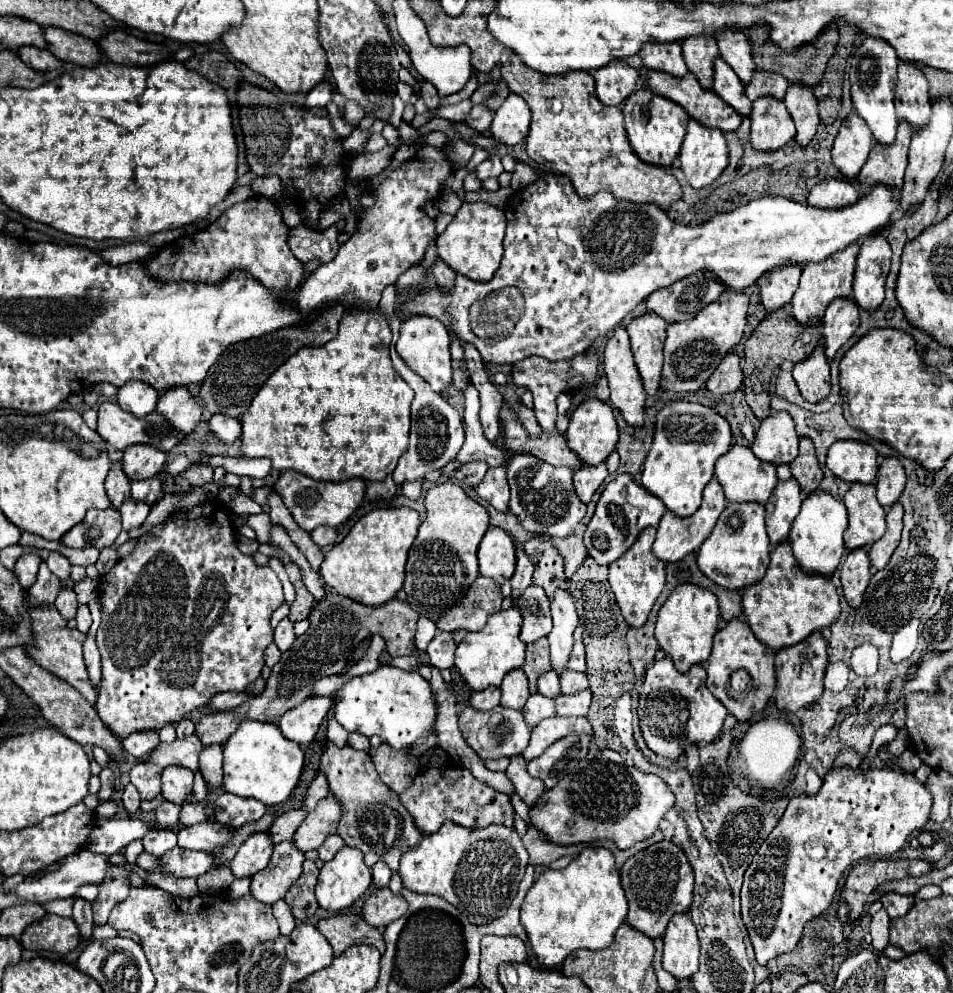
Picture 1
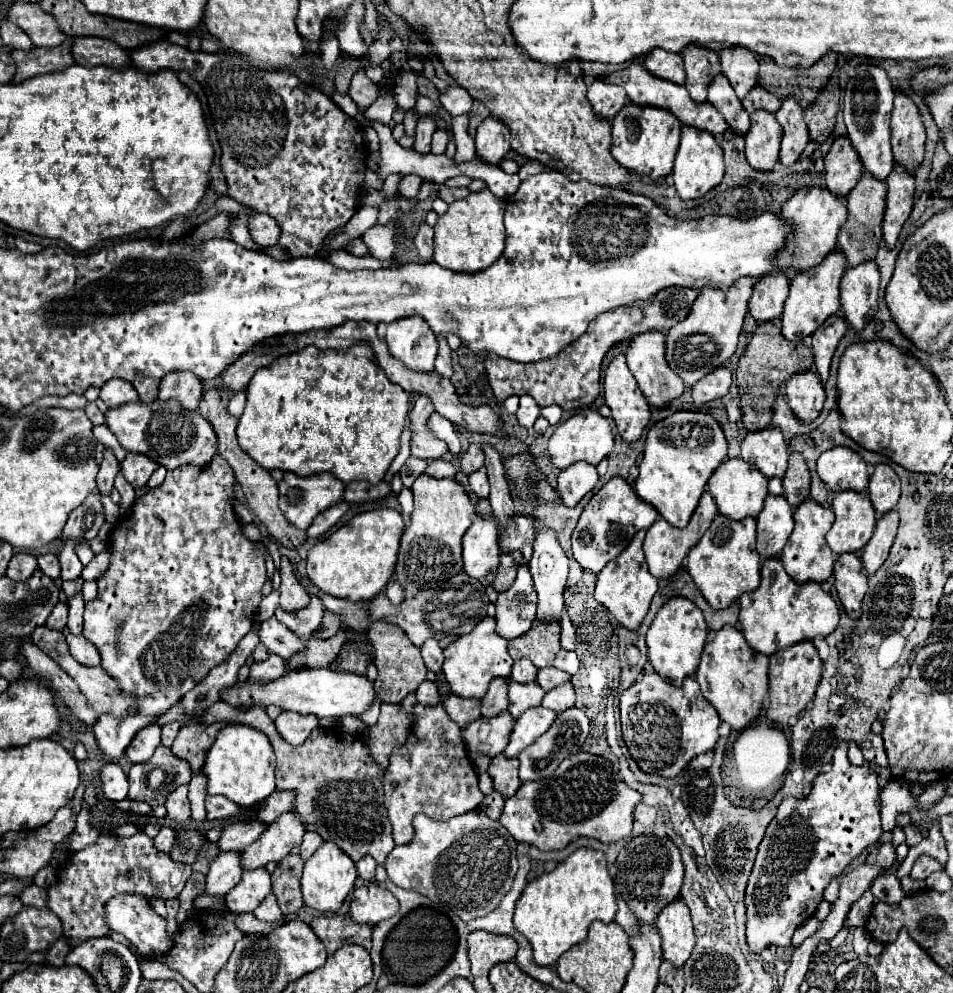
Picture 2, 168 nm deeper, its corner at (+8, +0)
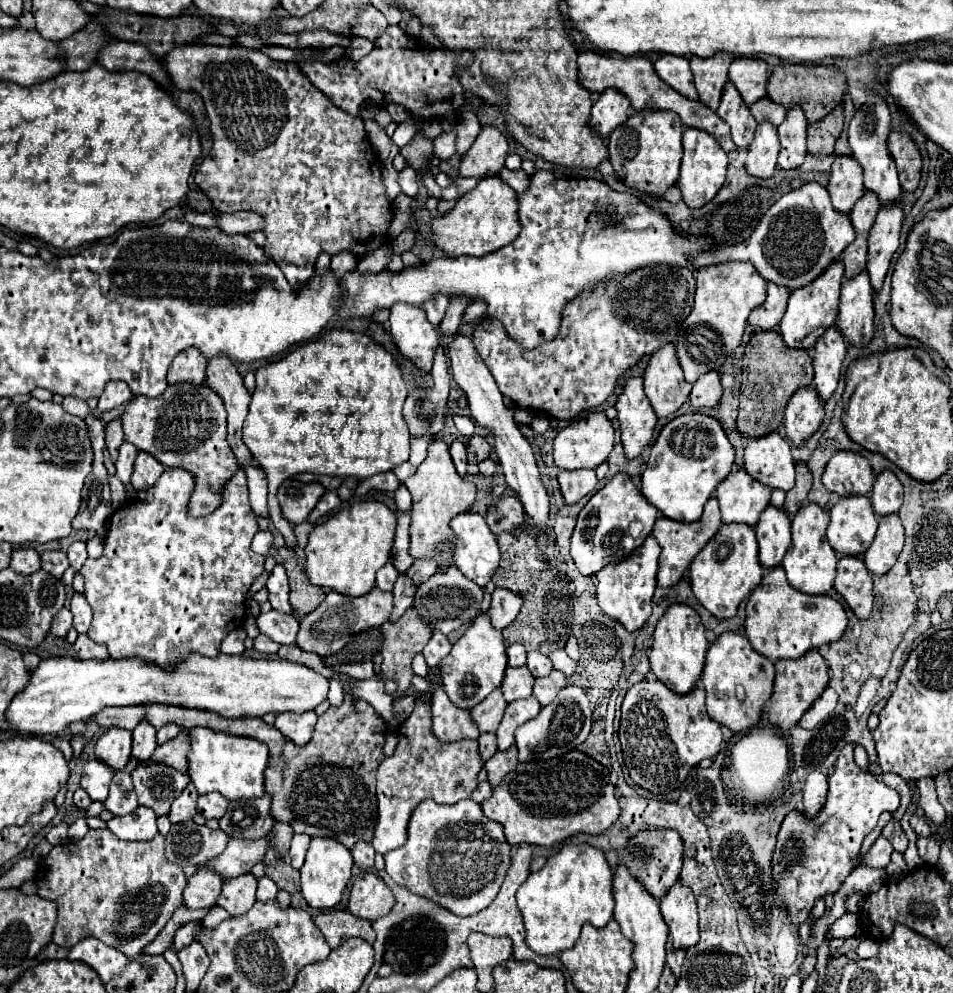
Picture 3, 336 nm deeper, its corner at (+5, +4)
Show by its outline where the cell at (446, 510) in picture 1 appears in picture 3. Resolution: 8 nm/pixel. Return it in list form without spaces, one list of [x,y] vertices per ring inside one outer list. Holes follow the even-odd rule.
[[[433,441],[429,445],[427,459],[417,467],[415,475],[407,477],[405,487],[413,497],[413,517],[411,517],[411,545],[409,555],[417,559],[433,559],[437,565],[453,563],[453,545],[455,533],[449,527],[449,521],[461,513],[467,513],[475,501],[477,487],[461,477],[455,471],[455,465],[449,455],[449,445],[445,441]]]

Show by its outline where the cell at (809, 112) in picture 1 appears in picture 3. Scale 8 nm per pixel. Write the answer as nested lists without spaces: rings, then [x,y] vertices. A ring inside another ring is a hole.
[[[799,105],[787,109],[785,121],[777,127],[779,141],[781,141],[781,153],[779,153],[781,169],[795,169],[803,163],[803,159],[807,155],[807,145],[805,145],[807,125],[809,123]]]

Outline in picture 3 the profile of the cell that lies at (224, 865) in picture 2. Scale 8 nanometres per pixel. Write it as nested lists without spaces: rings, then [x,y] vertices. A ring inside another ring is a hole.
[[[201,865],[199,871],[187,881],[187,887],[183,891],[183,905],[191,909],[201,909],[201,907],[213,907],[217,897],[221,895],[225,879],[217,875],[209,865]]]

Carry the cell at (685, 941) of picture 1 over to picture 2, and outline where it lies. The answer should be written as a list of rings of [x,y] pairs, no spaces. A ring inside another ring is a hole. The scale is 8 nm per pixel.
[[[680,897],[668,903],[658,913],[656,927],[662,935],[664,959],[668,959],[674,967],[682,967],[694,949],[694,931],[686,903],[682,903]]]

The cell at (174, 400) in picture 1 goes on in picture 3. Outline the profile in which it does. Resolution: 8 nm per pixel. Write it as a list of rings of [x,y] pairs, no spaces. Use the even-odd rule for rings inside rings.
[[[185,349],[169,365],[167,383],[175,385],[175,383],[189,381],[189,383],[201,385],[205,381],[205,367],[207,367],[207,359],[197,349]]]

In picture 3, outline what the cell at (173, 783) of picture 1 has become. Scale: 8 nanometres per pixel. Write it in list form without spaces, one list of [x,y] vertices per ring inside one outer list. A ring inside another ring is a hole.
[[[189,783],[185,787],[185,791],[171,805],[171,811],[169,811],[171,823],[179,823],[179,821],[193,819],[197,815],[197,797],[199,797],[199,793],[195,791],[193,783]]]

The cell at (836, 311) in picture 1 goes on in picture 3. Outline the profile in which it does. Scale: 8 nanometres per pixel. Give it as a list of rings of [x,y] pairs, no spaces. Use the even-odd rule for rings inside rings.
[[[829,327],[815,345],[813,385],[823,401],[827,401],[837,387],[845,351],[847,351],[847,343],[845,343],[841,331],[837,331],[837,327]]]

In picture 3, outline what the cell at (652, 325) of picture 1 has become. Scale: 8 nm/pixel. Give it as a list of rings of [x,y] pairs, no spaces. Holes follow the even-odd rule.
[[[669,343],[649,357],[645,367],[645,395],[649,397],[657,417],[675,413],[691,393],[691,383],[685,381],[683,369],[677,361],[675,347]]]

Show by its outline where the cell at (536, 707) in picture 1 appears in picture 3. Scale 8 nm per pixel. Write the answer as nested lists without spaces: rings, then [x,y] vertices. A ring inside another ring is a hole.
[[[509,667],[505,673],[501,691],[505,695],[505,701],[517,701],[517,699],[527,699],[533,695],[533,683],[535,677],[529,673],[527,667]]]

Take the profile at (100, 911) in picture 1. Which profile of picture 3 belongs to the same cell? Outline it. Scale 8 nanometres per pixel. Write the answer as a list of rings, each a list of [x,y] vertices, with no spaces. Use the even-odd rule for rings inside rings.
[[[89,829],[81,841],[67,841],[53,847],[51,853],[43,859],[35,883],[37,895],[53,901],[59,909],[59,919],[53,933],[53,941],[57,945],[73,947],[83,937],[97,937],[133,959],[145,945],[155,939],[155,935],[171,919],[173,911],[181,905],[187,879],[183,869],[165,859],[163,835],[157,835],[157,839],[151,841],[123,841],[109,829]]]

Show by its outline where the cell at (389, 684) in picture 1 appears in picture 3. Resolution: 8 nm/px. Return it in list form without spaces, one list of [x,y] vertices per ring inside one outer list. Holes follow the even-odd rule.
[[[71,655],[59,659],[43,659],[39,667],[31,673],[29,683],[23,691],[19,691],[7,711],[5,711],[5,729],[3,733],[17,733],[17,735],[57,735],[63,733],[75,721],[87,721],[95,711],[101,711],[109,705],[145,705],[145,703],[171,703],[171,705],[187,705],[193,709],[209,709],[217,711],[225,717],[241,717],[241,715],[257,715],[263,717],[265,713],[305,713],[313,711],[319,703],[327,699],[329,693],[329,679],[321,673],[283,659],[245,659],[245,657],[231,657],[219,655],[215,659],[203,655],[189,655],[185,661],[177,663],[173,673],[165,673],[153,663],[137,661],[137,659],[105,659],[105,661],[79,661]]]

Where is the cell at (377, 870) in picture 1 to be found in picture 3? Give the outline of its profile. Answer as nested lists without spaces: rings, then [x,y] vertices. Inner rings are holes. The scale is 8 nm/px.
[[[357,843],[357,845],[351,849],[351,855],[353,855],[357,867],[363,867],[363,869],[371,869],[371,867],[373,867],[375,849],[373,849],[371,843]]]

